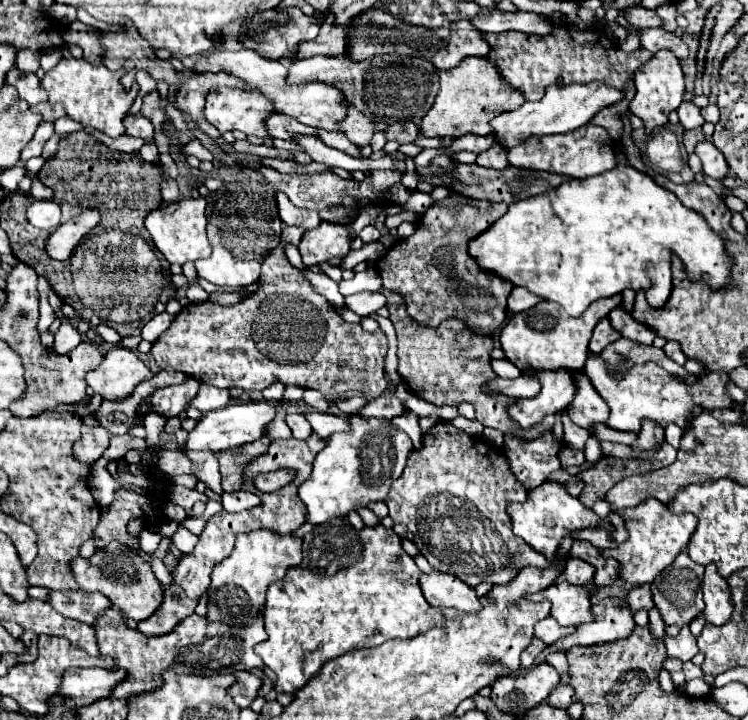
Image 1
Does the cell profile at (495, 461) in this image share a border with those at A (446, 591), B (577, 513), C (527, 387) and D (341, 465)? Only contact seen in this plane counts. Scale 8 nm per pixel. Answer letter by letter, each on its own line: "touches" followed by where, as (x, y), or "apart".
A: touches (456, 577)
B: touches (518, 535)
C: apart
D: touches (398, 477)

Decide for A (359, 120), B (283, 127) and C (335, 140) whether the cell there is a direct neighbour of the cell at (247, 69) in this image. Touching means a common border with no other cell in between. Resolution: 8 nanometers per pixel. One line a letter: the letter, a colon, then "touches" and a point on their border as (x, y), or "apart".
A: touches (344, 118)
B: touches (296, 120)
C: touches (329, 130)

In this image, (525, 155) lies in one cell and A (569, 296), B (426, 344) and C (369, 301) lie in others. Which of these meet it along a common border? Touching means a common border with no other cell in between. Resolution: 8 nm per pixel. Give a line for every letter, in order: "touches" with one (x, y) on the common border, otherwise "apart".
A: touches (596, 174)
B: apart
C: apart

